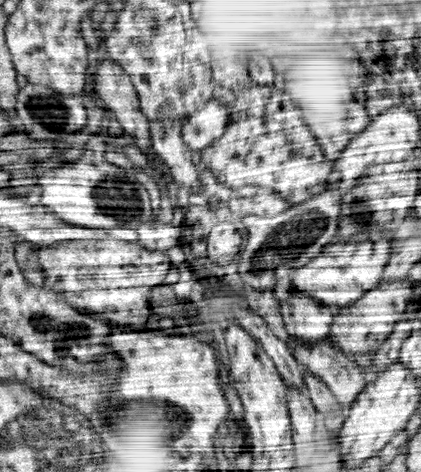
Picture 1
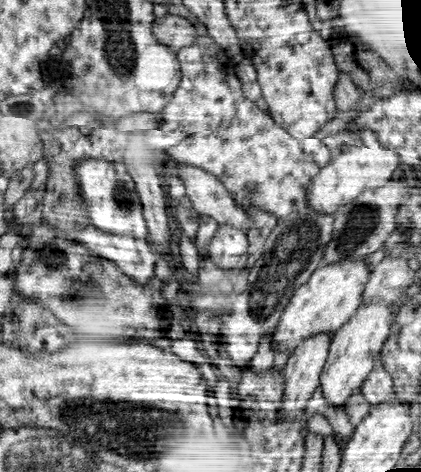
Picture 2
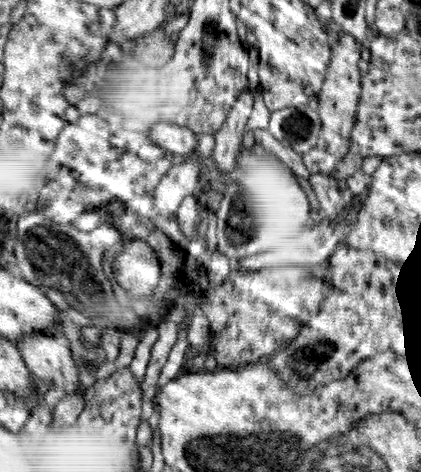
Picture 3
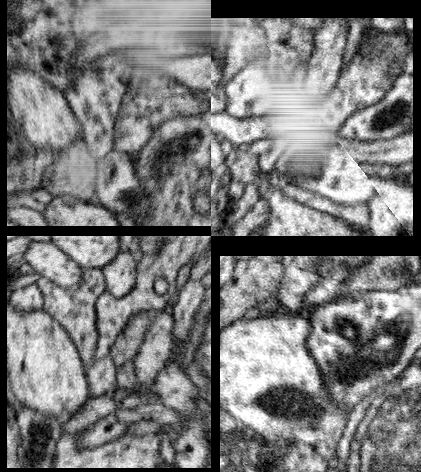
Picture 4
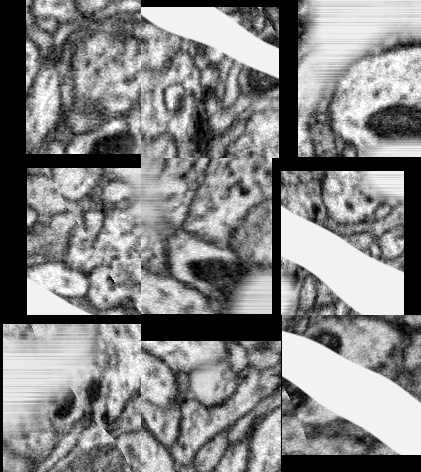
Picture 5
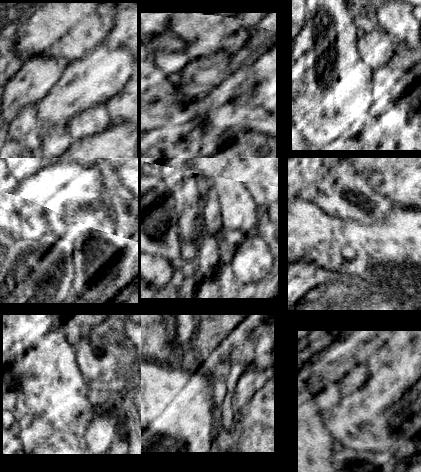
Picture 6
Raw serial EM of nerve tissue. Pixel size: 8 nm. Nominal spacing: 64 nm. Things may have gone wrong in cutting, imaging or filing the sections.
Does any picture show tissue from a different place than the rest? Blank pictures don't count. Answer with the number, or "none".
none

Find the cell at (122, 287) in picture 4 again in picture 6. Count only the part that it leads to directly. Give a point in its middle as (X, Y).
(38, 75)

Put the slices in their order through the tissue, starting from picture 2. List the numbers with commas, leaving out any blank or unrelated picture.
2, 6, 3, 1, 5, 4

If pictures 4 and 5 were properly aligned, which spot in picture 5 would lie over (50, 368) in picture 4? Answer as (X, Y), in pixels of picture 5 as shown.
(144, 463)

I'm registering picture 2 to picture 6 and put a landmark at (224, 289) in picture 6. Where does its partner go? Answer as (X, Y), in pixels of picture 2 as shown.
(209, 275)

